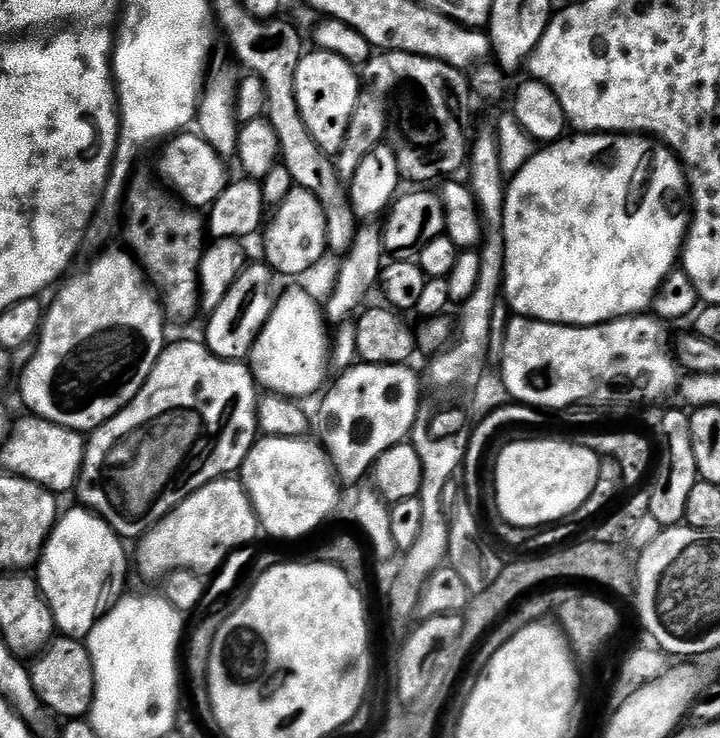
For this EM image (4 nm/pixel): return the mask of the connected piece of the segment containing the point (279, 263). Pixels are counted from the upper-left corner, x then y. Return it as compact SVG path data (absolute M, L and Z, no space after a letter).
M292 187L290 194L271 213L266 227L263 229L264 256L273 273L284 276L300 276L308 272L320 259L324 252L329 251L328 227L326 226L326 214L314 194L305 188Z

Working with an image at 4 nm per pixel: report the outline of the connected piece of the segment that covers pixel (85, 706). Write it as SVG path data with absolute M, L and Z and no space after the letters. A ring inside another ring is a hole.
M60 636L31 661L30 671L34 690L49 713L65 718L84 718L92 711L94 702L94 666L84 640Z

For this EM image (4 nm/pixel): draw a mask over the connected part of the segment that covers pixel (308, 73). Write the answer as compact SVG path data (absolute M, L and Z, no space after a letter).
M308 50L298 62L298 70L294 74L298 110L302 110L302 118L314 142L329 154L336 154L343 148L351 116L362 93L362 80L360 76L356 77L356 72L357 69L338 58L338 54Z

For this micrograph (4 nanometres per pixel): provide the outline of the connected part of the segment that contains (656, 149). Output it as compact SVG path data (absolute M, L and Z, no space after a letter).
M593 132L572 134L559 142L541 147L507 181L504 194L504 278L502 296L507 307L515 315L529 316L551 324L569 324L575 328L590 328L607 324L609 320L621 320L624 316L638 316L653 307L656 292L662 282L677 267L682 256L684 241L690 227L690 189L686 169L680 157L666 144L643 134L618 132Z

